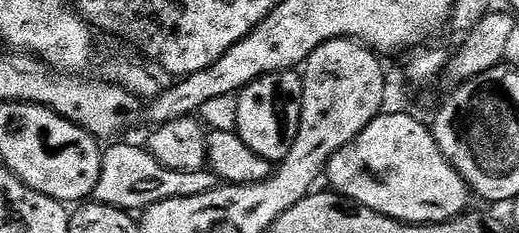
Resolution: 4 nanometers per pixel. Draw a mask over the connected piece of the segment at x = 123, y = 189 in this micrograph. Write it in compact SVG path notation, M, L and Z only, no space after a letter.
M115 144L102 153L102 158L101 176L93 195L94 203L124 208L132 214L173 198L197 198L197 194L205 194L221 184L219 177L207 168L169 170L169 166L161 166L161 162L157 162L157 158L153 158L153 154L140 145L138 148L135 144Z

